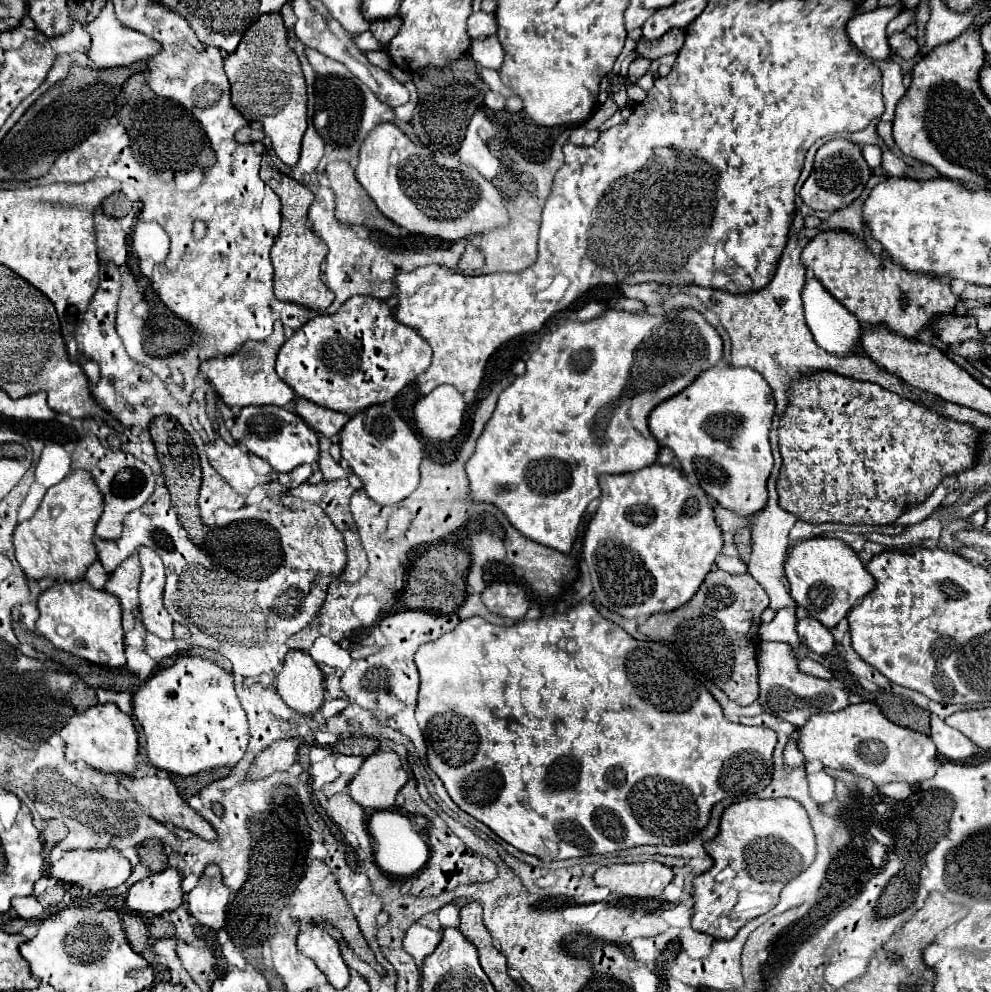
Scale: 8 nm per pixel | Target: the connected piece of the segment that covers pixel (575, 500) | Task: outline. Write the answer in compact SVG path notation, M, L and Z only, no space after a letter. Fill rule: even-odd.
M607 310L603 316L599 316L599 320L591 320L591 322L580 322L567 318L551 318L542 329L542 337L539 342L539 348L529 356L527 370L523 376L517 376L515 382L505 388L499 394L499 402L497 408L493 412L493 416L489 418L489 422L483 428L483 434L477 440L477 448L473 452L473 456L469 458L469 462L465 464L465 472L469 478L469 498L473 502L489 502L495 504L507 518L509 522L527 538L549 546L553 550L559 550L563 554L569 554L577 536L577 526L589 506L591 500L601 496L601 488L599 488L599 476L601 474L623 474L623 472L635 472L641 470L645 466L655 464L657 452L659 452L659 444L657 440L651 436L649 426L647 426L647 416L649 412L663 402L665 398L671 398L675 392L685 390L703 370L713 368L723 356L723 340L717 334L717 330L703 318L703 314L695 312L695 310L673 310L667 312L665 318L659 318L657 314L631 314L631 312L621 312L621 310Z

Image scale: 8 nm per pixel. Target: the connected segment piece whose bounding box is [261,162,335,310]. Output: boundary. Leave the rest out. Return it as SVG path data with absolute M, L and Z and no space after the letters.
M267 162L261 164L261 180L275 190L275 194L281 198L281 232L275 238L275 244L271 248L271 262L275 268L275 296L285 302L295 302L311 310L325 310L335 300L335 294L323 284L321 280L321 262L327 254L327 244L313 234L313 230L307 226L307 212L313 202L313 192L293 180L291 176L285 176L283 172L271 168Z

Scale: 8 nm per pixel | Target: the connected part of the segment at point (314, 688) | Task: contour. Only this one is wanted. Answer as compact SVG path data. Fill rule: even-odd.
M303 650L287 652L283 670L277 676L277 694L291 710L303 716L313 716L321 708L321 704L325 702L325 678L319 672L319 668L315 668L315 662L311 660L311 656L307 656L307 652Z

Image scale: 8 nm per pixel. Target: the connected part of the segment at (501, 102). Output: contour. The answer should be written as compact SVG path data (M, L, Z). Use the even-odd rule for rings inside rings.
M489 90L489 92L485 94L485 106L487 106L489 110L503 110L503 108L505 108L505 96L499 94L499 92Z

